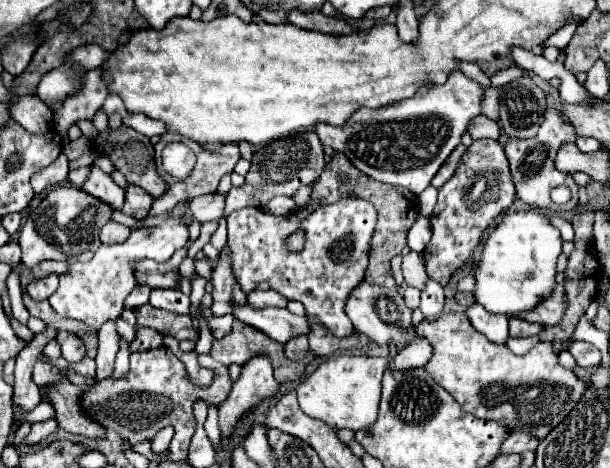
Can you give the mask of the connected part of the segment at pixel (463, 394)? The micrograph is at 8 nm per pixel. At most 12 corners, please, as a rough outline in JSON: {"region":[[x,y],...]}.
{"region":[[465,312],[423,320],[425,368],[483,420],[545,438],[587,388],[551,344],[525,356]]}

